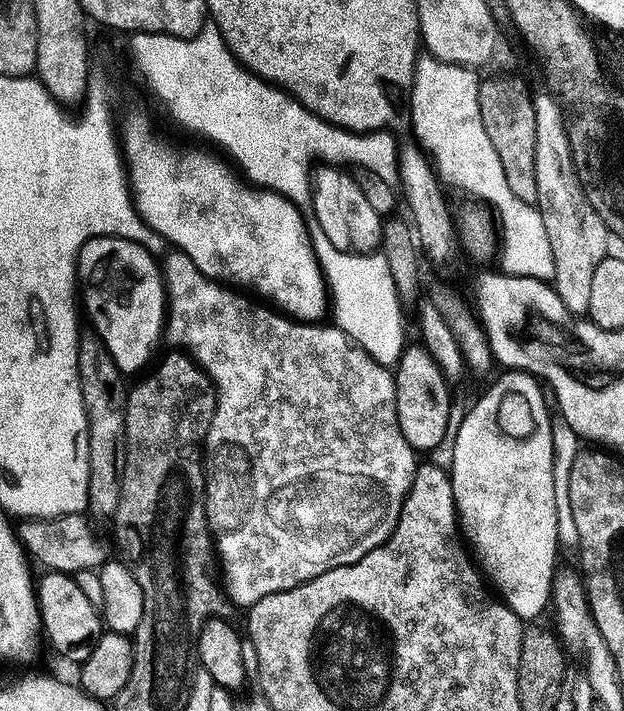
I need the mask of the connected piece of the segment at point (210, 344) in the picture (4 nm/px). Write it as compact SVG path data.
M172 250L169 253L169 256L162 260L164 283L168 289L166 340L167 343L172 343L173 349L187 352L200 365L200 369L212 379L212 384L216 388L216 413L202 445L208 528L212 532L215 555L219 563L220 560L224 563L222 584L226 589L226 595L235 607L237 604L241 610L247 610L262 602L262 598L270 598L279 592L309 584L314 578L335 568L356 564L362 558L366 558L366 554L378 550L386 541L391 540L394 530L400 525L400 515L406 498L412 493L412 483L418 467L418 453L412 449L410 442L406 442L400 429L395 375L374 358L370 358L370 354L366 354L366 350L354 343L341 328L305 324L255 299L247 300L244 297L247 295L202 274L202 270L194 266L194 262L185 252Z

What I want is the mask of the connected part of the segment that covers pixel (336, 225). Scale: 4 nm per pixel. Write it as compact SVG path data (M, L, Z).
M320 166L314 172L314 195L311 197L310 204L316 207L315 223L322 226L326 238L330 242L339 245L345 236L348 239L347 247L354 253L375 253L383 242L383 226L385 221L378 214L378 210L373 210L370 201L362 195L362 190L356 184L351 175L347 176L347 171L341 170L336 166Z

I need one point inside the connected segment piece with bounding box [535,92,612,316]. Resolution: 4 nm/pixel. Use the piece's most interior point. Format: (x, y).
(580, 241)

